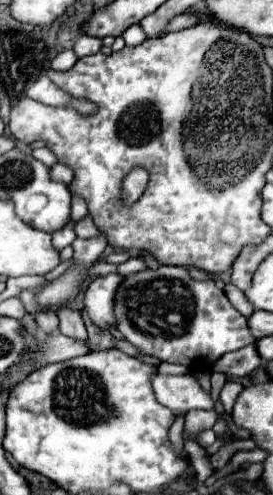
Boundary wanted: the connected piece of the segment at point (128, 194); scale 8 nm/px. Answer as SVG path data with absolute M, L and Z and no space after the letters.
M133 168L121 182L121 202L125 206L131 206L135 204L141 194L145 192L147 188L147 182L149 182L149 174L145 168Z

